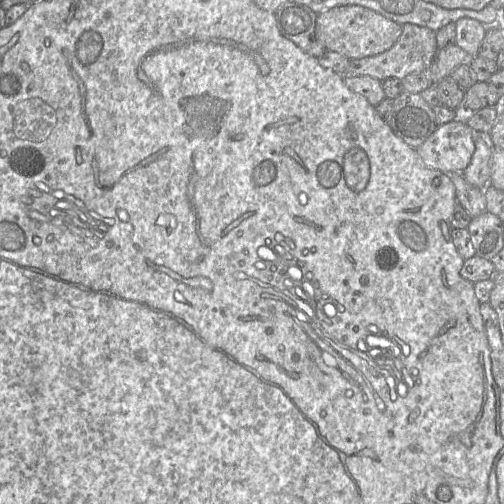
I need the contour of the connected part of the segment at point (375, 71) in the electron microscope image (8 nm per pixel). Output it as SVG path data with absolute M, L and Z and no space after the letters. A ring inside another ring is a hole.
M405 24L401 36L387 51L372 57L350 60L347 75L370 76L380 81L389 78L403 79L413 73L428 71L438 50L436 32L415 24Z

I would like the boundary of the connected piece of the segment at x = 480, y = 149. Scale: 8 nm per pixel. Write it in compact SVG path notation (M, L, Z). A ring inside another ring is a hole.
M475 134L475 151L466 169L462 172L464 179L471 185L483 189L489 184L490 159L494 146L488 134Z

